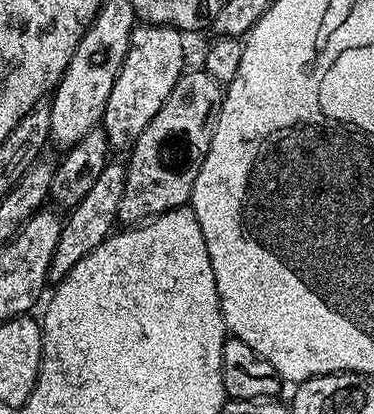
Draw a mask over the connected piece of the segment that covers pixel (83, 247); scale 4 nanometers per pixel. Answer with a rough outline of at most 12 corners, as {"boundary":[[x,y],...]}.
{"boundary":[[108,161],[67,212],[49,280],[113,234],[125,164]]}

